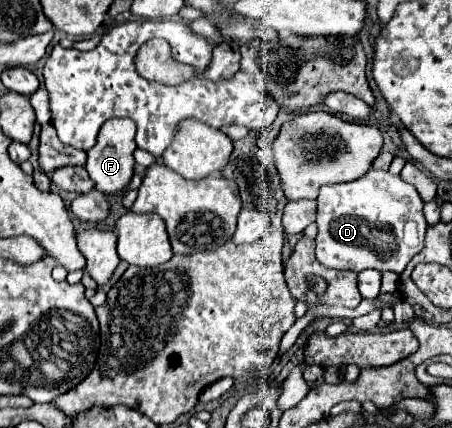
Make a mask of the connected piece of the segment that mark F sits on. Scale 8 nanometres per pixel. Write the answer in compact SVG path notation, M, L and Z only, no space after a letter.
M131 119L105 121L105 125L99 131L97 143L87 151L87 163L85 163L89 177L95 181L95 189L103 193L121 193L123 187L129 185L133 177L133 165L135 165L133 151L137 149L135 131L137 127L133 125Z

